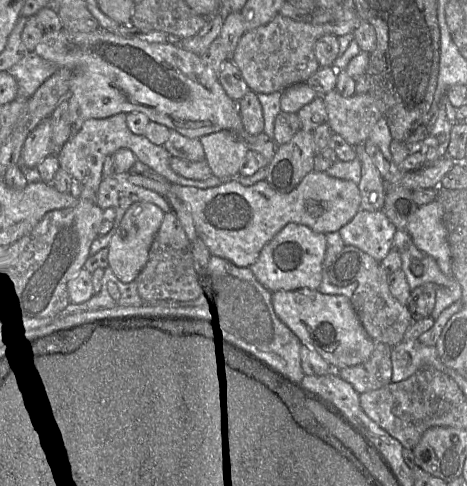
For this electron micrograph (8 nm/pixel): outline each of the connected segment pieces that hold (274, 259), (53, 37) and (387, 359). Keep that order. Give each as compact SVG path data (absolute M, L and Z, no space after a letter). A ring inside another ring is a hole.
M289 223L263 247L250 268L258 281L272 293L301 288L318 290L322 282L322 262L326 249L325 234L315 232L306 225Z
M100 27L89 33L62 28L59 31L45 32L33 51L58 68L71 71L69 92L75 96L81 108L81 116L74 125L73 133L79 131L87 119L108 118L118 113L131 112L141 112L150 121L196 139L221 130L230 130L240 122L238 104L226 94L217 74L200 56L184 50L180 44L149 43L138 38L123 37Z
M376 342L374 350L367 361L336 371L359 394L377 390L392 382L391 352L391 346Z

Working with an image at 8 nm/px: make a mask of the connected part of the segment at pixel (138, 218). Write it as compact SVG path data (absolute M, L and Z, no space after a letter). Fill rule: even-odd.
M135 202L127 209L107 248L109 267L119 281L134 282L144 268L164 215L165 212L151 202Z

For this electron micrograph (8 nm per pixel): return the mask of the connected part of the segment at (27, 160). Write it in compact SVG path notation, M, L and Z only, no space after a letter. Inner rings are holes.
M50 118L41 121L27 136L23 145L18 165L33 168L51 154L52 125Z

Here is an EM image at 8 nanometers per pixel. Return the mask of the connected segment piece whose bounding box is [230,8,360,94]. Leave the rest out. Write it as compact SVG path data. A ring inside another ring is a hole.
M354 8L351 12L345 12L340 20L324 24L299 22L278 14L268 24L246 31L230 60L240 70L253 92L263 94L282 92L293 84L306 82L320 68L315 57L314 45L321 36L332 34L339 37L353 33L359 21Z

